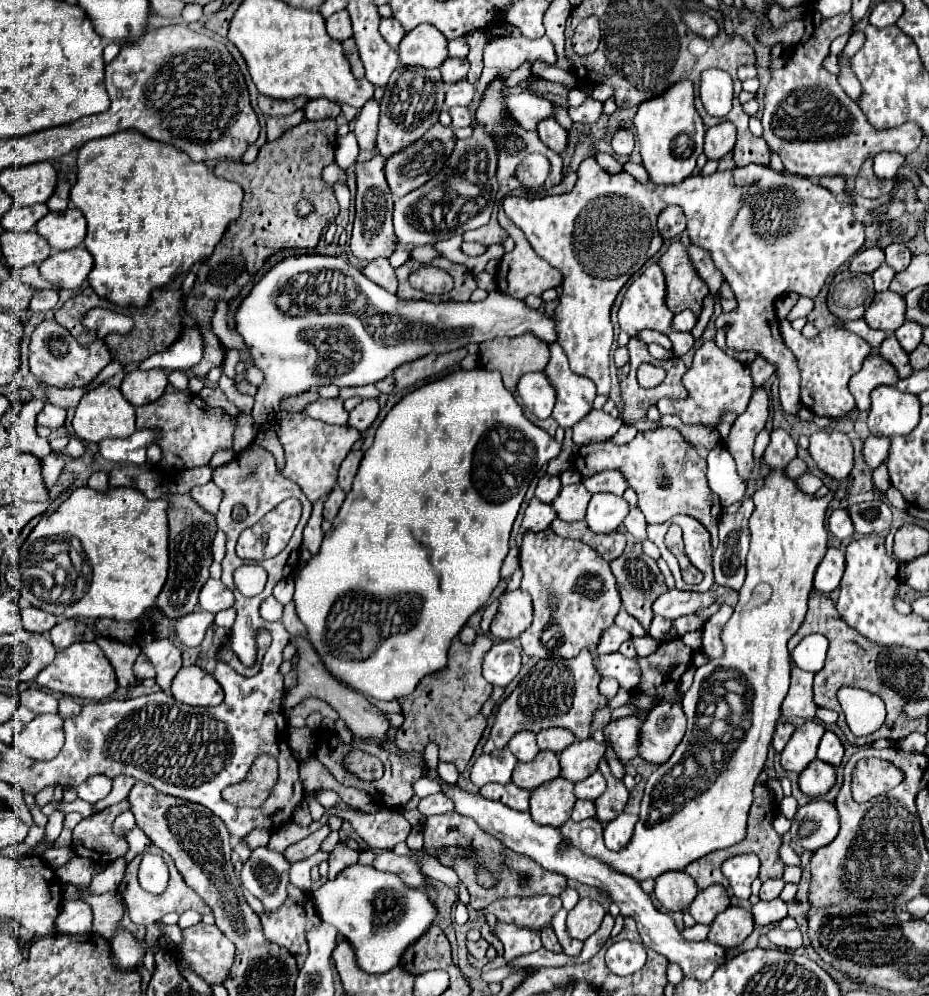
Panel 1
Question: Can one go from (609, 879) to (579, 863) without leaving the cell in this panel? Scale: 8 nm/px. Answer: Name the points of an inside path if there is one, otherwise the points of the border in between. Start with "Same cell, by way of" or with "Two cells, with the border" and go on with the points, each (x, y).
Same cell, by way of (594, 871)

